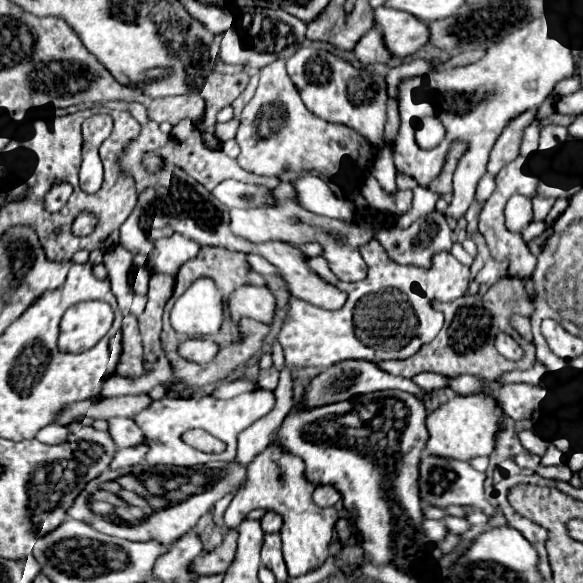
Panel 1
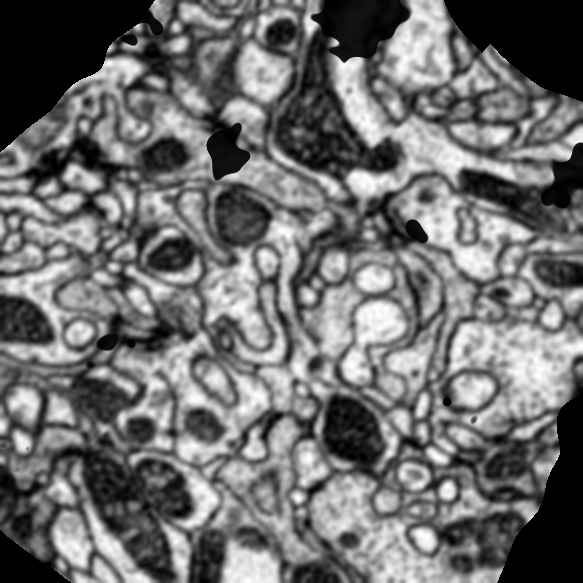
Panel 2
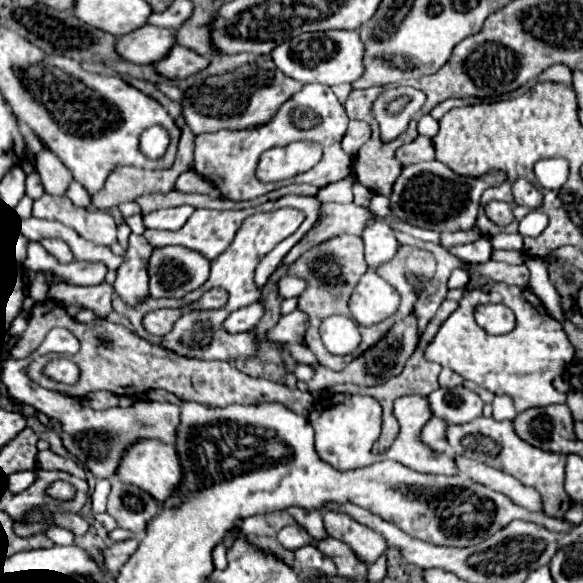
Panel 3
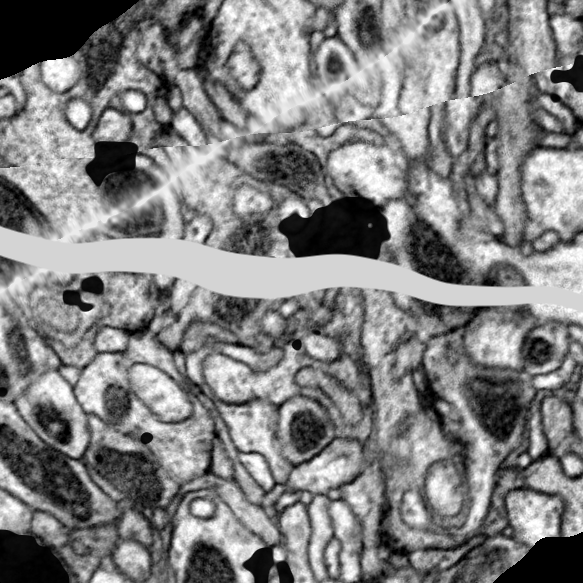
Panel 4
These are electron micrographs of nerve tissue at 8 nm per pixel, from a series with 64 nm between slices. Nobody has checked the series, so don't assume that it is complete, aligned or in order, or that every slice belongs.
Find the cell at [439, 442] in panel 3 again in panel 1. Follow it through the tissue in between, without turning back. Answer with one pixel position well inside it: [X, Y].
[126, 433]

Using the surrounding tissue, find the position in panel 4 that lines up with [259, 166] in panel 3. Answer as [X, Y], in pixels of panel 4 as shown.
[177, 416]

